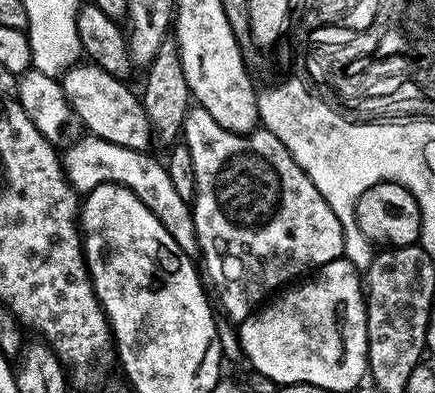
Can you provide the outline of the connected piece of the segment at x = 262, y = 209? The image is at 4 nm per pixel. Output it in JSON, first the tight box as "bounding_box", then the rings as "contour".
{"bounding_box":[183,106,343,321],"contour":[[[193,106],[185,115],[183,143],[193,163],[191,213],[193,233],[197,236],[199,264],[215,297],[216,307],[225,311],[226,321],[246,320],[266,297],[276,293],[286,282],[316,270],[327,262],[342,259],[343,226],[339,218],[335,218],[331,206],[327,206],[317,186],[311,182],[311,178],[307,178],[307,174],[298,166],[295,158],[291,158],[275,134],[264,130],[232,132],[219,126],[219,122],[215,122],[207,110]]]}

